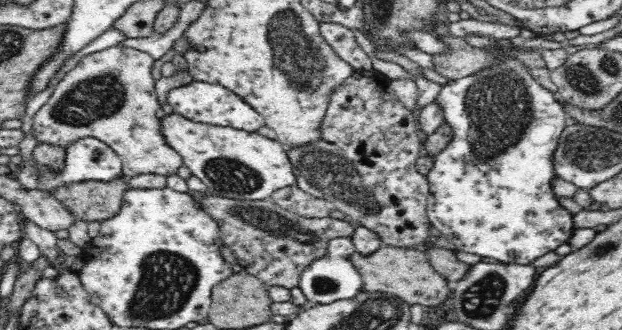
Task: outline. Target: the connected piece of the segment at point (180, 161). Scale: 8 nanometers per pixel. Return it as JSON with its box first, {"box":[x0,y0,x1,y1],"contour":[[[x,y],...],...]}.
{"box":[33,46,185,177],"contour":[[[112,46],[96,53],[83,55],[74,67],[51,89],[50,97],[33,117],[33,130],[38,143],[68,147],[72,142],[93,137],[108,144],[121,158],[122,175],[143,174],[170,177],[185,165],[184,159],[167,144],[158,123],[156,111],[161,104],[156,94],[156,76],[152,73],[154,58],[144,51],[130,47]]]}

